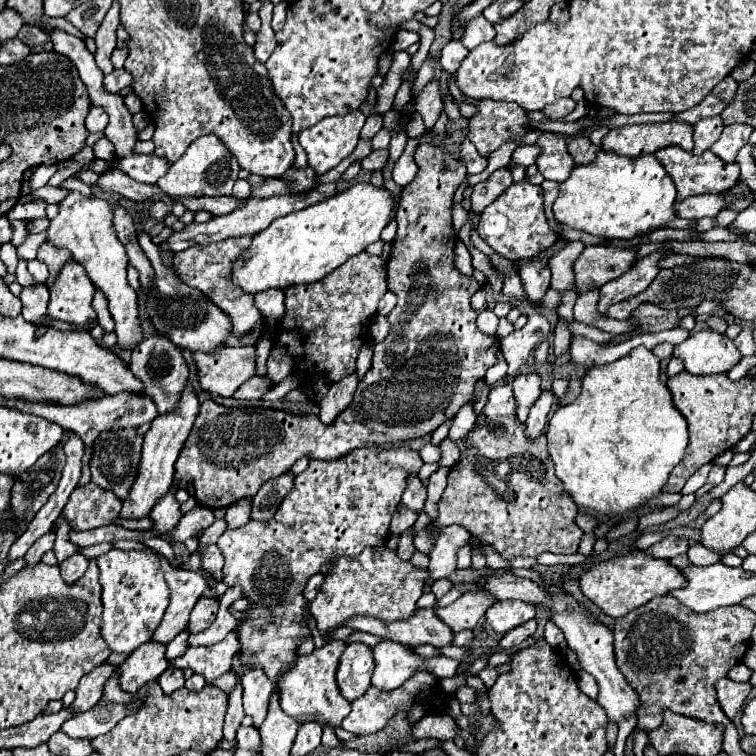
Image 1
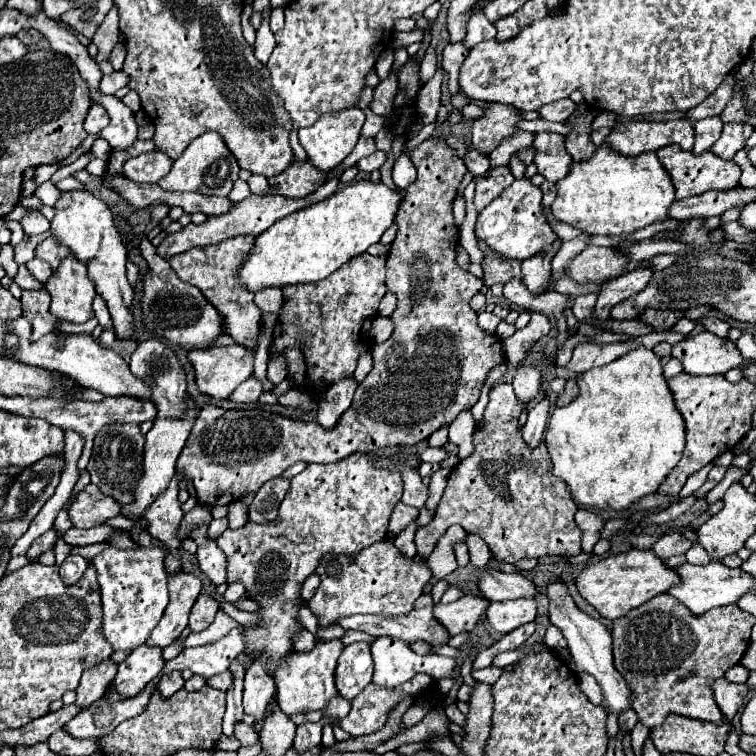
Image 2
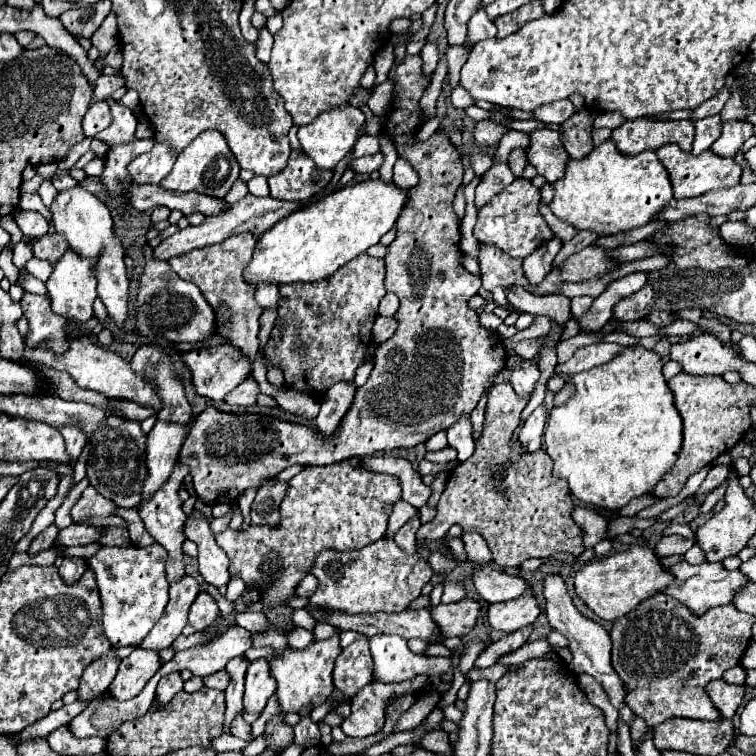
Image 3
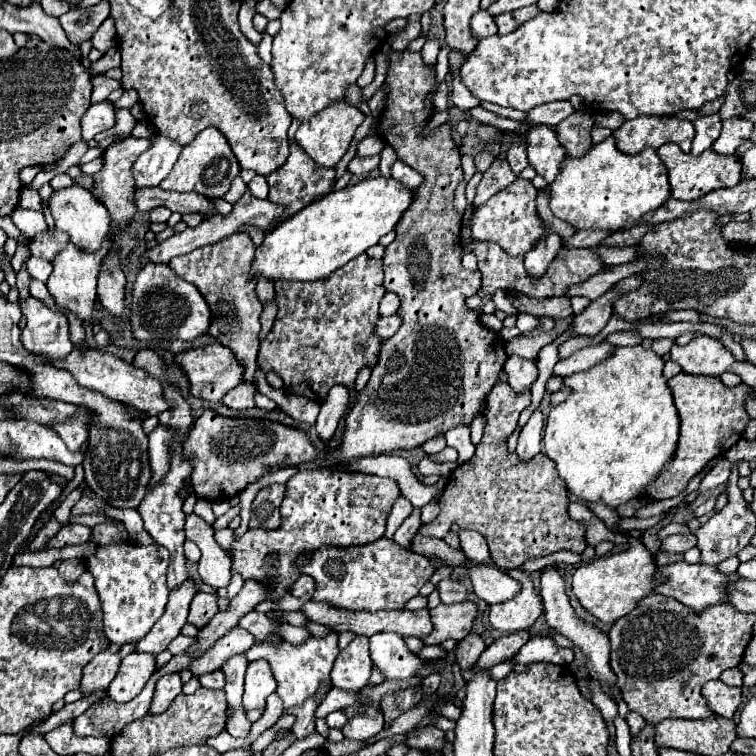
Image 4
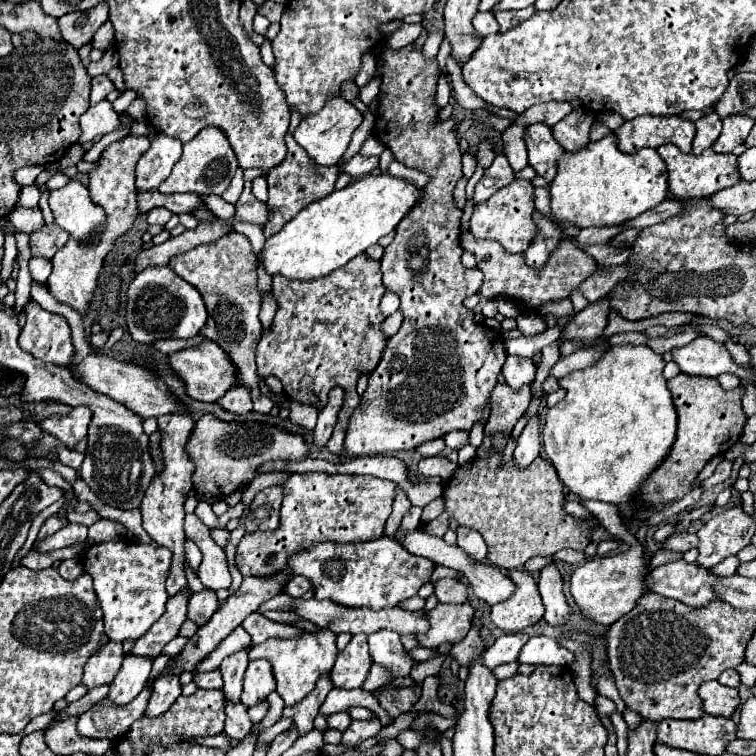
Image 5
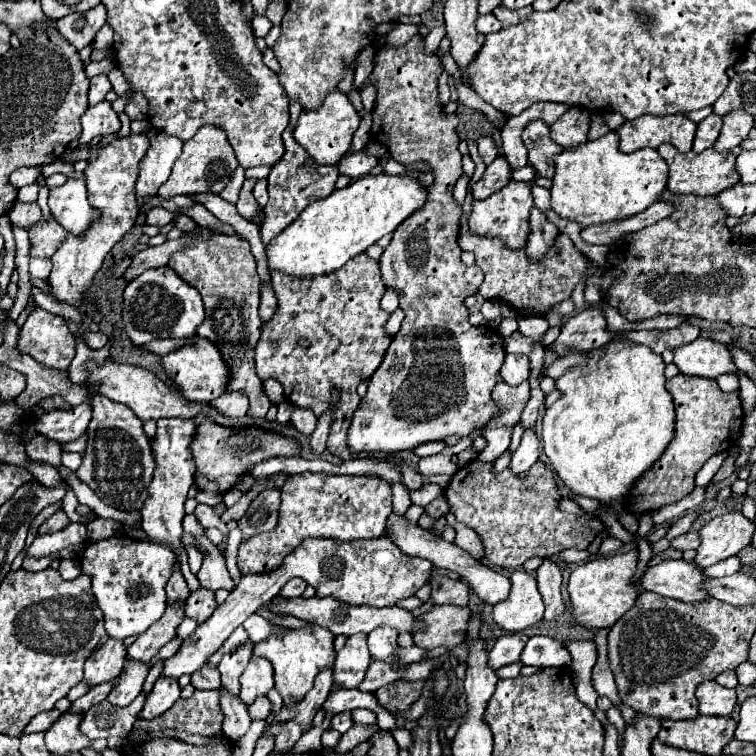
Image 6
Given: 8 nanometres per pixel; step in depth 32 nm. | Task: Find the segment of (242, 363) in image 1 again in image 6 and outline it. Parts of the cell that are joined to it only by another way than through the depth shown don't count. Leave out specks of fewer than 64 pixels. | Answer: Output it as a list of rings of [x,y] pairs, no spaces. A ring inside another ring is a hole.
[[[194,336],[192,344],[184,344],[184,348],[178,348],[176,352],[170,352],[162,356],[162,368],[166,370],[166,376],[180,388],[182,396],[186,400],[200,400],[210,402],[224,394],[226,382],[228,382],[228,368],[214,344],[210,340]]]

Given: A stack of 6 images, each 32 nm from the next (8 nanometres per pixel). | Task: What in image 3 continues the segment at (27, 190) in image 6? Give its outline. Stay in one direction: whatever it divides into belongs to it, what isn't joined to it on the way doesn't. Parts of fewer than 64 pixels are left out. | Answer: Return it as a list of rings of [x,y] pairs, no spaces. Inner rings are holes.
[[[32,192],[32,194],[22,194],[22,198],[20,198],[20,204],[18,204],[22,210],[36,210],[36,212],[40,212],[42,216],[46,216],[48,220],[50,220],[50,210],[48,210],[48,206],[44,206],[44,202],[40,200],[40,196],[36,194],[36,192]]]

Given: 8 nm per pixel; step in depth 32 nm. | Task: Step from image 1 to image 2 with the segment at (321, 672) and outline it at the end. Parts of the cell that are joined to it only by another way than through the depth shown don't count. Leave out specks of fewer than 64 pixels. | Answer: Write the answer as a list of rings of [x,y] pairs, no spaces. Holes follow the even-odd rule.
[[[338,638],[328,640],[328,642],[316,642],[312,650],[308,652],[290,652],[288,660],[280,660],[280,666],[276,668],[276,672],[272,672],[278,692],[278,706],[284,714],[306,714],[312,710],[324,710],[324,716],[342,720],[348,716],[350,712],[350,702],[344,700],[338,692],[336,692],[336,684],[334,684],[334,668],[336,668],[336,660],[342,654],[344,646]]]

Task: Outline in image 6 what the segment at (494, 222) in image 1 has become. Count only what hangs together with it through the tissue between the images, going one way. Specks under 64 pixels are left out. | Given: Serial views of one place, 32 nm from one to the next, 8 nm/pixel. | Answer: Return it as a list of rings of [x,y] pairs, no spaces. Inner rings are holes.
[[[508,182],[502,190],[494,192],[490,198],[478,202],[472,202],[472,214],[468,218],[468,226],[474,234],[478,236],[496,236],[500,240],[504,240],[504,244],[508,248],[524,248],[526,240],[528,240],[528,216],[530,216],[530,208],[534,206],[532,200],[532,192],[530,192],[530,184],[528,182]]]

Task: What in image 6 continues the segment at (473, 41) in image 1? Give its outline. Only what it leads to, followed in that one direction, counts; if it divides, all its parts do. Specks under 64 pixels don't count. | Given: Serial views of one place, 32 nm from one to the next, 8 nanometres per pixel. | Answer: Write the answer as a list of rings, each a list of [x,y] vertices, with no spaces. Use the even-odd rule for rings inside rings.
[[[486,14],[486,16],[478,16],[478,20],[476,20],[476,28],[478,28],[482,34],[490,34],[490,32],[500,30],[502,24],[496,20],[494,14]]]

